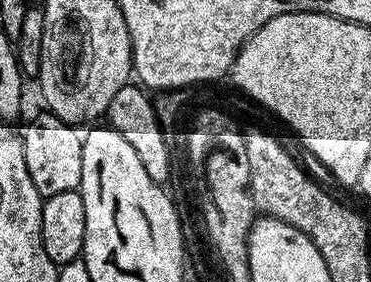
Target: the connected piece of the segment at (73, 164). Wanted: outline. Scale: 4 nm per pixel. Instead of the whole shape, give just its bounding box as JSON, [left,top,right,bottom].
[20,113,84,199]

